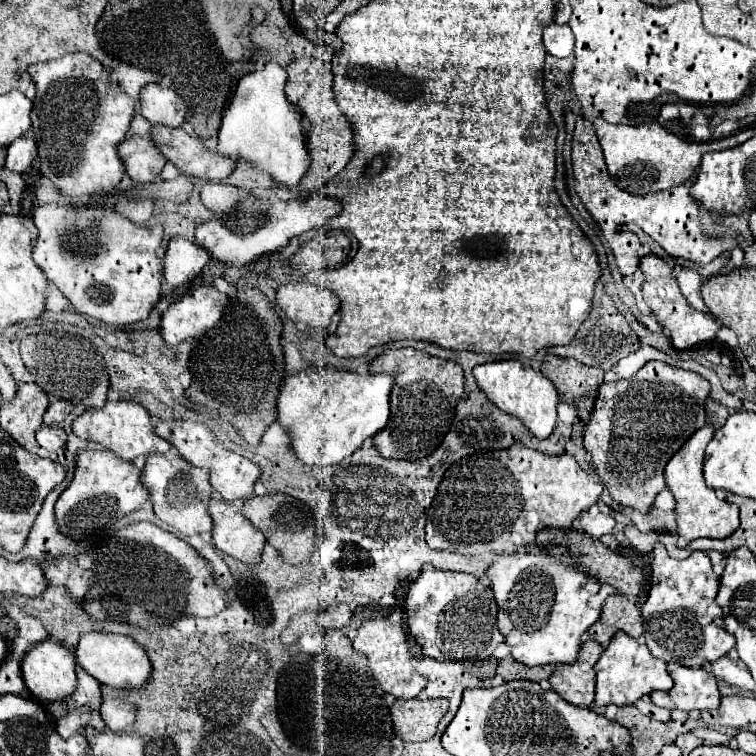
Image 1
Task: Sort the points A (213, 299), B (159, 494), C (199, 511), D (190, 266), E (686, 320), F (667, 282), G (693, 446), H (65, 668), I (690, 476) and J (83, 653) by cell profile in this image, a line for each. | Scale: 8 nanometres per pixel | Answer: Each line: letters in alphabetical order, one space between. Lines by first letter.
A
B C
D
E F
G I
H
J

